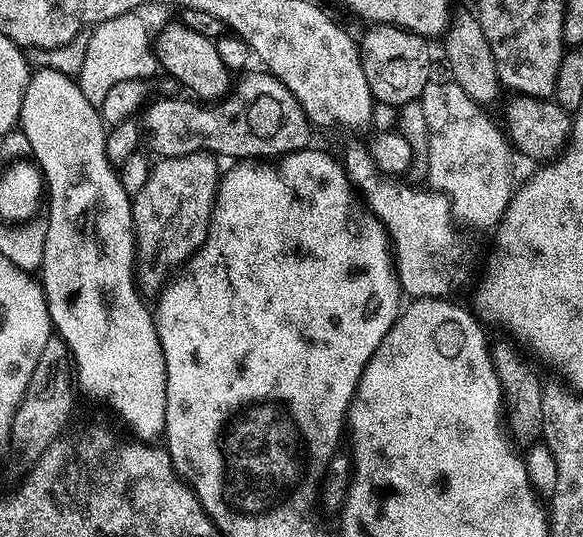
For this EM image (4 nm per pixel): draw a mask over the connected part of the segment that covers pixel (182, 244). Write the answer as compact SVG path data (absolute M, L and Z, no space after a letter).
M193 152L183 156L158 158L151 163L148 182L140 186L140 190L133 193L130 201L132 210L132 222L134 223L134 251L136 259L134 270L136 284L141 295L146 298L154 298L162 292L172 277L191 260L204 246L210 229L210 219L214 217L214 197L218 194L220 183L219 161L209 152Z

